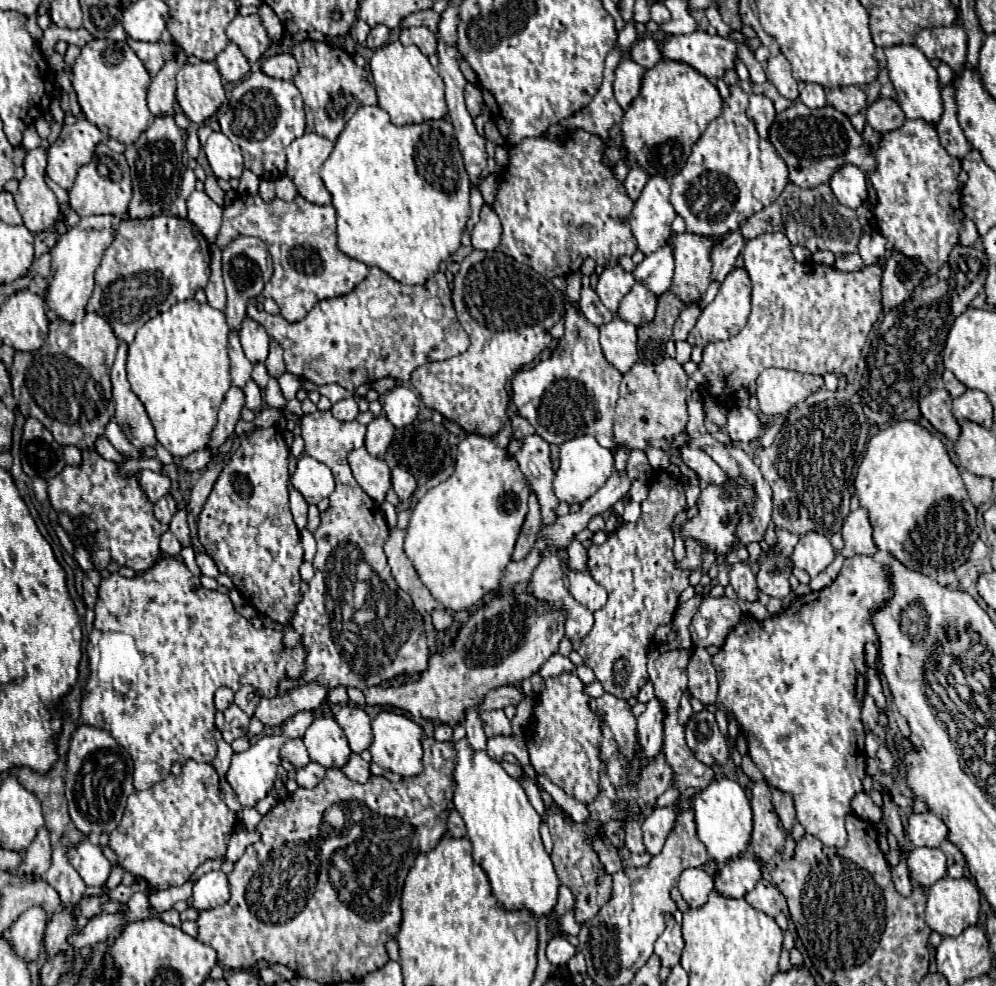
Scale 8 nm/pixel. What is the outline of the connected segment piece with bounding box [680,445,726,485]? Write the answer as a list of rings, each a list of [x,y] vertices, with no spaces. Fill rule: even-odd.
[[[686,445],[686,447],[680,451],[680,457],[682,457],[682,461],[684,461],[690,469],[694,469],[706,483],[712,481],[712,483],[722,485],[722,483],[726,481],[724,471],[712,461],[712,457],[710,457],[706,451]]]

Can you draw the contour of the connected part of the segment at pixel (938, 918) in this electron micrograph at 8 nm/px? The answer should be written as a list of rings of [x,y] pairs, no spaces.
[[[942,877],[928,889],[926,923],[942,937],[960,935],[966,927],[978,921],[978,913],[980,891],[964,877]]]

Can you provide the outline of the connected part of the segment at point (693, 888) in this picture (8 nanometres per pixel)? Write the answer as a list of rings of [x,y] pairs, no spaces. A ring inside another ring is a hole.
[[[686,869],[680,875],[678,891],[690,907],[702,907],[708,899],[708,893],[714,889],[714,879],[704,869]]]

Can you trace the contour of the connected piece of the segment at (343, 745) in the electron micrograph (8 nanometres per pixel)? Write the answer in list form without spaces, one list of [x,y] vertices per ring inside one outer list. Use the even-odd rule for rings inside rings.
[[[328,715],[316,717],[312,725],[308,725],[302,739],[308,749],[310,761],[324,767],[342,767],[352,753],[342,729]]]

